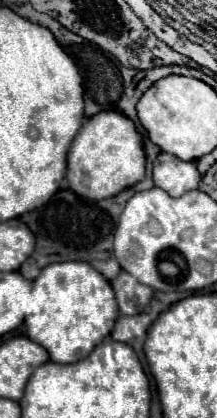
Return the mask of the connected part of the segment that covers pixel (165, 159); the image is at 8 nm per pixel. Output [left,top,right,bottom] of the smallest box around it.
[153,152,201,198]

